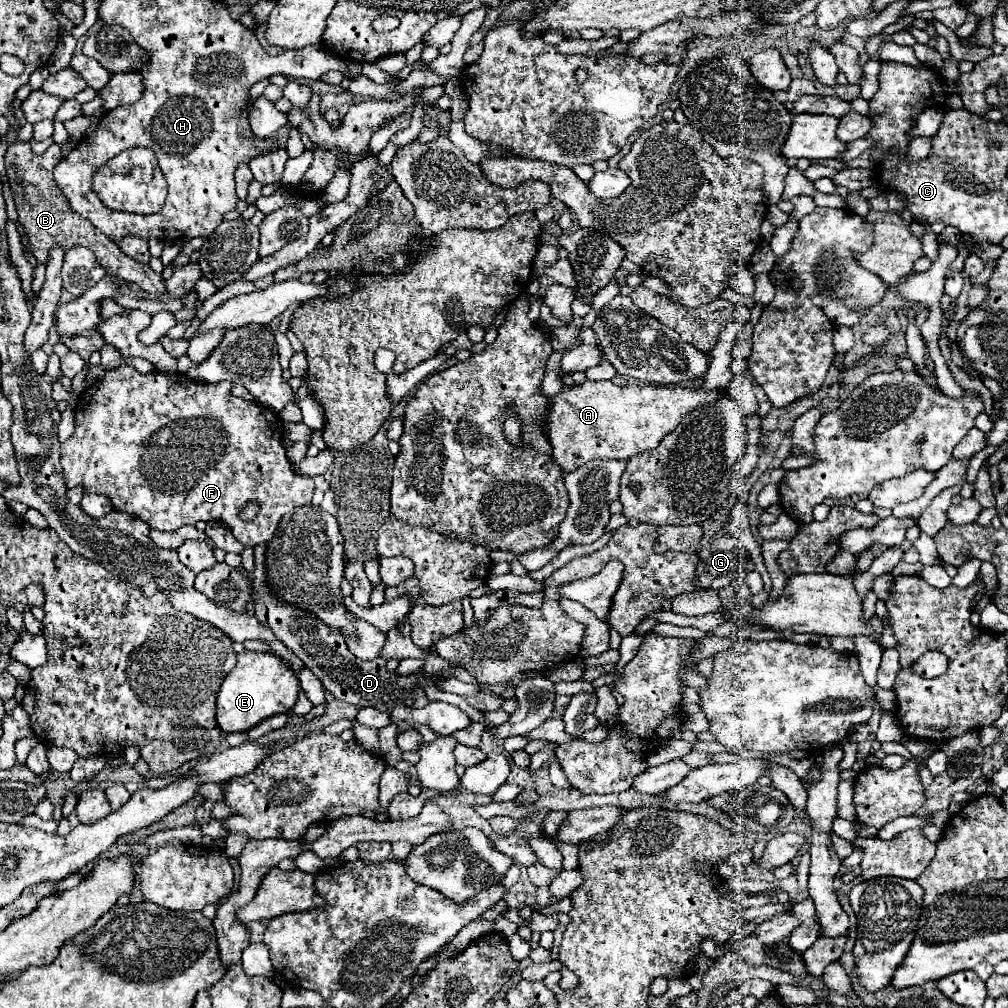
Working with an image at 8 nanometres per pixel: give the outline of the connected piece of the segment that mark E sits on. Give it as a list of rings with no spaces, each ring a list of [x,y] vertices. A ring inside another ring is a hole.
[[[242,651],[238,655],[236,667],[226,675],[218,699],[216,699],[216,723],[224,733],[234,731],[248,731],[250,727],[258,725],[260,721],[276,715],[286,713],[298,697],[300,683],[278,657],[270,653],[258,653],[258,651]]]

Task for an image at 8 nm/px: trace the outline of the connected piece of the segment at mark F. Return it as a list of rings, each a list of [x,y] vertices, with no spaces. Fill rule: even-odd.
[[[118,367],[114,371],[106,371],[106,375],[102,377],[102,381],[96,387],[90,387],[88,391],[84,391],[80,395],[82,399],[82,407],[76,409],[76,429],[74,435],[62,443],[62,471],[64,471],[64,483],[66,489],[72,487],[82,487],[84,493],[100,493],[110,497],[112,505],[116,511],[128,513],[132,517],[138,517],[140,521],[144,521],[150,529],[160,529],[160,531],[176,531],[182,525],[194,525],[196,521],[220,521],[226,523],[234,537],[244,543],[246,547],[256,547],[260,543],[268,543],[280,523],[280,517],[294,511],[296,507],[304,507],[312,501],[312,493],[314,493],[314,481],[310,477],[304,477],[300,473],[296,473],[286,457],[286,449],[282,443],[282,423],[280,417],[274,411],[268,411],[264,407],[260,407],[260,403],[256,401],[248,401],[248,399],[238,399],[232,397],[230,393],[232,383],[228,381],[220,381],[214,385],[208,383],[196,383],[192,379],[188,379],[182,373],[158,373],[152,371],[148,375],[138,373],[134,367]],[[248,501],[258,501],[260,503],[260,511],[252,521],[242,521],[238,517],[240,509],[248,503]]]

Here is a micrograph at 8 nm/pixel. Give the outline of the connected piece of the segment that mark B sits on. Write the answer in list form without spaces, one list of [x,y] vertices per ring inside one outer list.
[[[10,143],[10,149],[4,155],[6,161],[6,177],[14,195],[14,203],[16,203],[16,211],[18,211],[18,219],[26,231],[28,243],[30,243],[30,253],[36,257],[36,261],[40,265],[48,263],[48,251],[52,247],[62,247],[64,251],[68,251],[74,245],[84,245],[88,249],[94,251],[94,255],[98,257],[98,263],[108,271],[108,275],[116,275],[118,279],[124,281],[134,281],[140,289],[146,289],[150,293],[164,293],[164,279],[160,275],[156,275],[150,265],[142,265],[136,263],[134,259],[126,257],[120,247],[106,237],[102,231],[98,231],[96,227],[92,227],[92,223],[88,223],[88,219],[84,219],[82,215],[76,215],[76,211],[70,209],[68,199],[64,199],[64,193],[56,187],[54,181],[54,167],[60,163],[62,159],[62,151],[56,143],[52,143],[44,155],[36,155],[30,149],[30,143]]]

